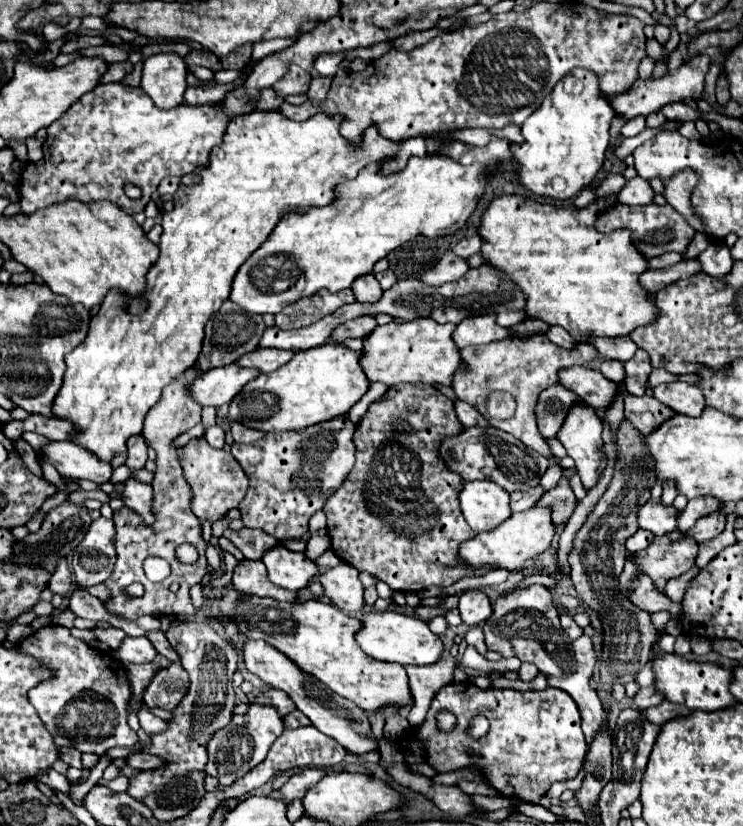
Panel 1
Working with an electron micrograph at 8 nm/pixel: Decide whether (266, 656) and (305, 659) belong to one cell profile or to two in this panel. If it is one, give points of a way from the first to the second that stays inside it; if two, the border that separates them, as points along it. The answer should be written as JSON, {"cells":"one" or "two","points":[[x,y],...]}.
{"cells":"two","points":[[256,640],[267,641],[267,644],[283,653],[283,656],[289,657],[290,661],[294,662],[302,671],[315,677]]}

